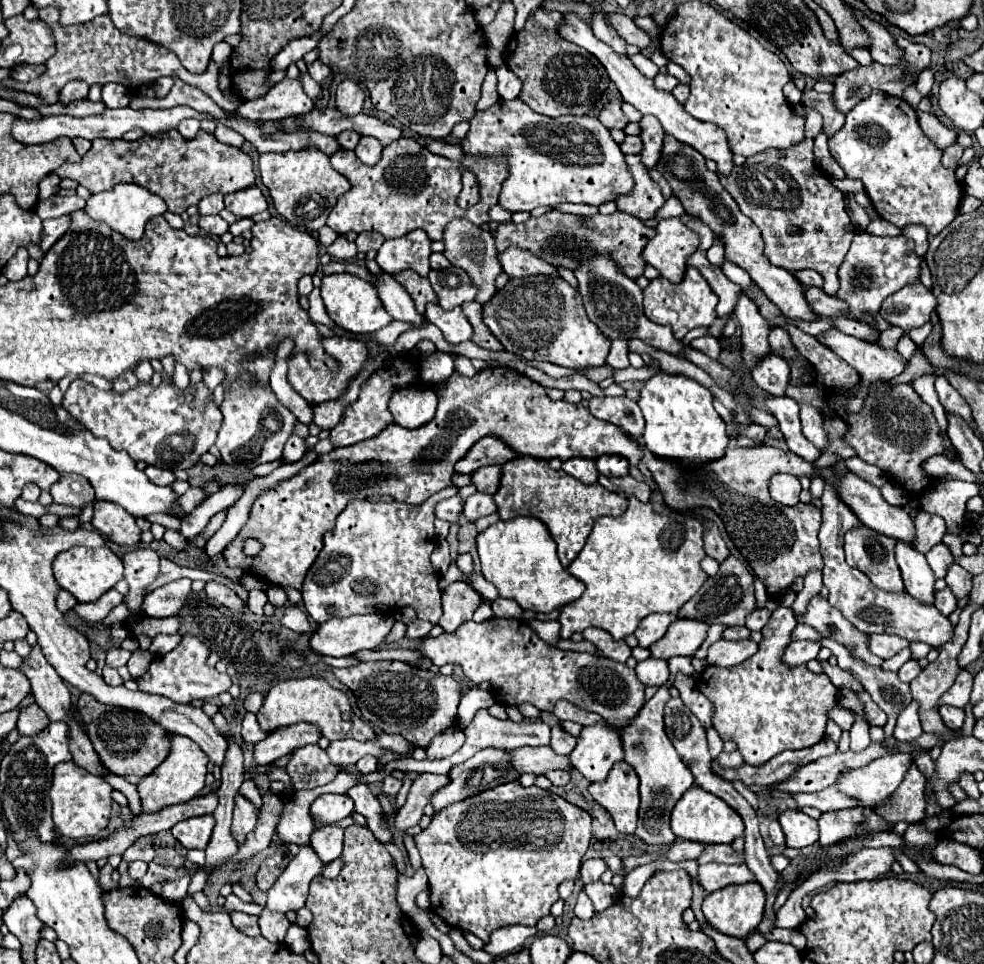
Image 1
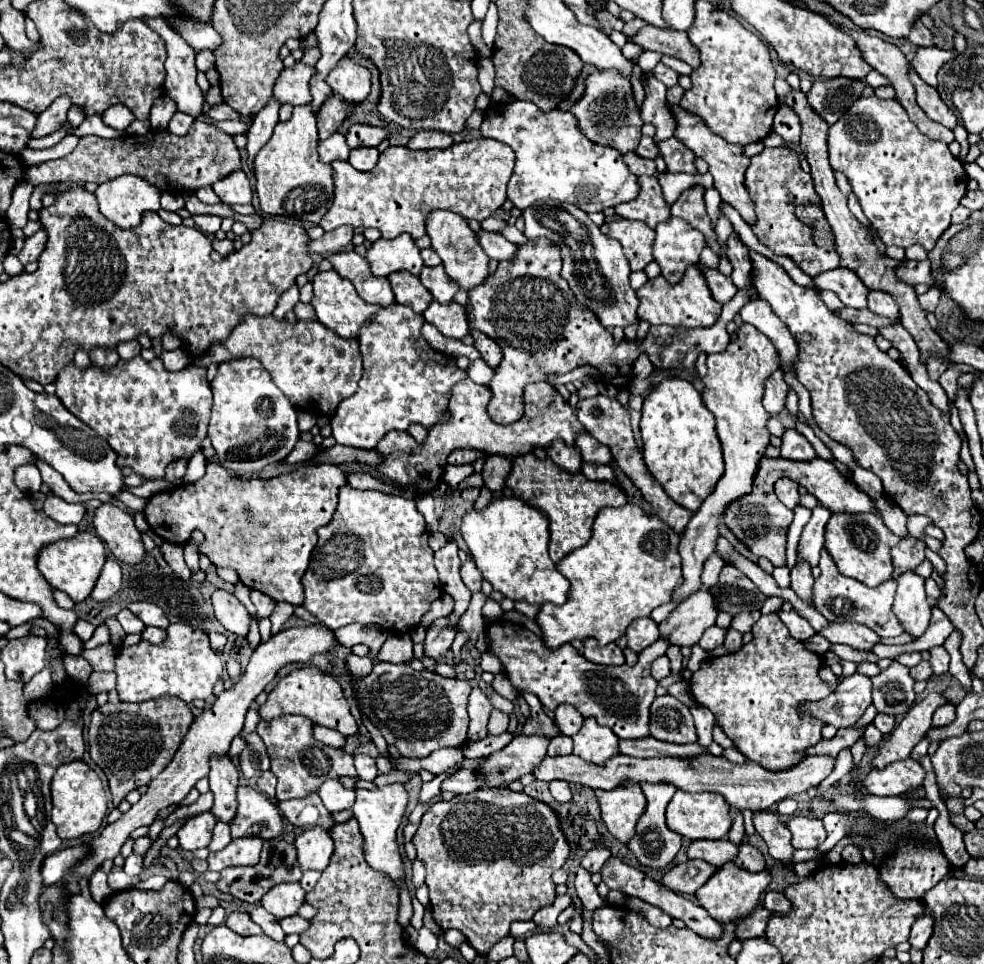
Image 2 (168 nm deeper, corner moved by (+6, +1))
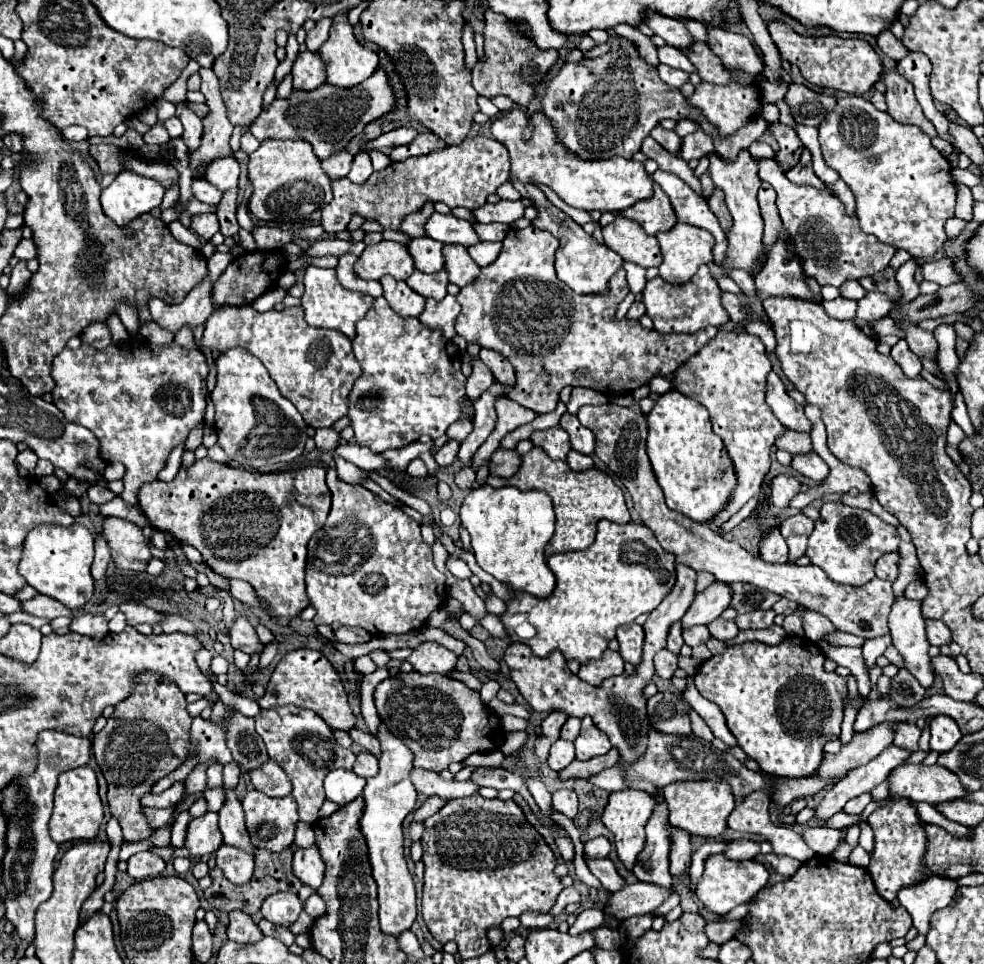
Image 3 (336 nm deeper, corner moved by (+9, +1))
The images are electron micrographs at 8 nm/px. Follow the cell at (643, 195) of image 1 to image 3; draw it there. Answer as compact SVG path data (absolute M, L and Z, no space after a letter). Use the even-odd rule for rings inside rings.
M654 184L652 200L640 200L638 204L632 204L620 214L638 222L650 236L654 236L656 232L666 232L676 224L672 204L668 196L662 192L662 188L658 188L658 184Z

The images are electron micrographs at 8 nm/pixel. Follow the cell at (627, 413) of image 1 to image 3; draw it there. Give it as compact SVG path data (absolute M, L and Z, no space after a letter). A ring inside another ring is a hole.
M602 404L602 406L582 406L578 410L578 420L594 432L596 436L596 456L622 480L622 484L628 488L634 508L638 510L642 522L654 532L656 540L666 552L672 552L676 556L676 562L692 566L696 572L708 570L716 576L720 582L750 582L758 588L766 588L770 592L776 592L806 610L814 610L832 624L842 630L850 632L862 638L876 638L888 634L888 612L894 602L892 582L874 578L864 586L846 586L832 582L822 568L808 564L808 566L796 566L796 564L768 564L760 556L754 556L746 552L740 544L724 540L716 530L712 530L708 524L696 524L688 516L682 516L680 512L674 512L666 506L662 488L656 482L656 476L652 472L648 454L646 454L646 416L636 408L624 408L618 404Z

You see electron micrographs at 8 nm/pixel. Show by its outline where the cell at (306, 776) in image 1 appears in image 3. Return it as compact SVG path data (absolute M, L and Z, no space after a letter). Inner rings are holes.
M280 706L272 710L260 710L256 720L256 732L262 736L268 754L274 762L282 766L292 782L292 796L298 804L298 814L302 822L316 822L318 810L324 802L324 788L322 780L326 772L332 768L352 770L354 766L354 752L348 748L340 748L332 738L332 728L312 710L302 710L296 706Z

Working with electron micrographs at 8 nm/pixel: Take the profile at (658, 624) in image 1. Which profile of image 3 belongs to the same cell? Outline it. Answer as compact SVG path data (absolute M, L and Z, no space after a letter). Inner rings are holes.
M632 622L626 626L620 626L616 632L616 640L620 638L620 654L626 662L638 664L642 658L642 642L644 642L644 630L640 624Z

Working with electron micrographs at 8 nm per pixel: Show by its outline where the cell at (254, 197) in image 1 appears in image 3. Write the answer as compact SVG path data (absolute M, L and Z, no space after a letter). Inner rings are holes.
M226 156L226 158L218 158L208 166L206 172L206 180L216 186L220 192L226 192L230 188L238 188L238 174L240 174L240 166L236 162L234 156Z

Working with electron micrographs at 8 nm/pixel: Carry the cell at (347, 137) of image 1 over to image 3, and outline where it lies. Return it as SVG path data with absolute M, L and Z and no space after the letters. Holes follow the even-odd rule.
M396 128L396 130L392 130L392 132L386 132L386 134L370 140L370 142L366 142L366 144L364 144L364 150L368 150L368 152L370 152L370 150L382 150L382 148L386 148L386 146L396 148L396 146L402 146L402 144L412 142L416 134L418 134L418 132L416 132L414 128Z

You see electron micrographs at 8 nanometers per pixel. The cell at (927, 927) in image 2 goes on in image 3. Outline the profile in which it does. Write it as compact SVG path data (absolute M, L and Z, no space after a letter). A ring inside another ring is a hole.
M932 876L930 880L924 880L914 888L904 888L902 892L898 892L898 902L910 912L918 934L926 936L926 932L930 932L932 914L952 902L956 888L958 884L950 878Z

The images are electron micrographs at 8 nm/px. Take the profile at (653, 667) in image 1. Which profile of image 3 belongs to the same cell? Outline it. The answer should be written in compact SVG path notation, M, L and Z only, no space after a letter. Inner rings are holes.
M660 650L656 656L654 656L654 668L656 668L656 674L660 676L660 678L666 678L666 680L670 680L672 678L672 674L674 674L674 670L678 668L678 664L676 664L676 654L672 654L670 650Z

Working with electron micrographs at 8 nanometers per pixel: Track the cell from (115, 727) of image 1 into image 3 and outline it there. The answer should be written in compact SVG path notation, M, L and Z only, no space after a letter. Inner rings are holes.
M144 672L136 680L138 680L136 690L114 708L114 714L108 718L108 724L98 734L92 734L92 752L108 782L110 812L120 822L124 840L128 840L128 842L138 842L138 840L150 838L152 830L140 810L140 796L150 792L154 782L168 776L174 768L178 768L182 764L182 758L186 756L186 744L188 744L190 724L192 724L192 716L186 710L186 706L188 706L186 698L170 678L158 676L152 672Z

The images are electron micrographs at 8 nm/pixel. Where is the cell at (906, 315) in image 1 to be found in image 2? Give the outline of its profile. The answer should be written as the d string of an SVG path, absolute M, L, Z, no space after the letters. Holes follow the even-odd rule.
M871 290L869 296L867 296L867 308L869 308L871 312L881 314L881 316L887 316L887 318L899 318L897 304L895 304L895 300L893 300L887 292Z

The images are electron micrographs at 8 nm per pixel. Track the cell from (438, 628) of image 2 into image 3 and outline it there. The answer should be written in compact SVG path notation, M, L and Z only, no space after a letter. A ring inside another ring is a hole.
M422 642L408 660L420 674L448 674L456 666L456 656L438 642Z

